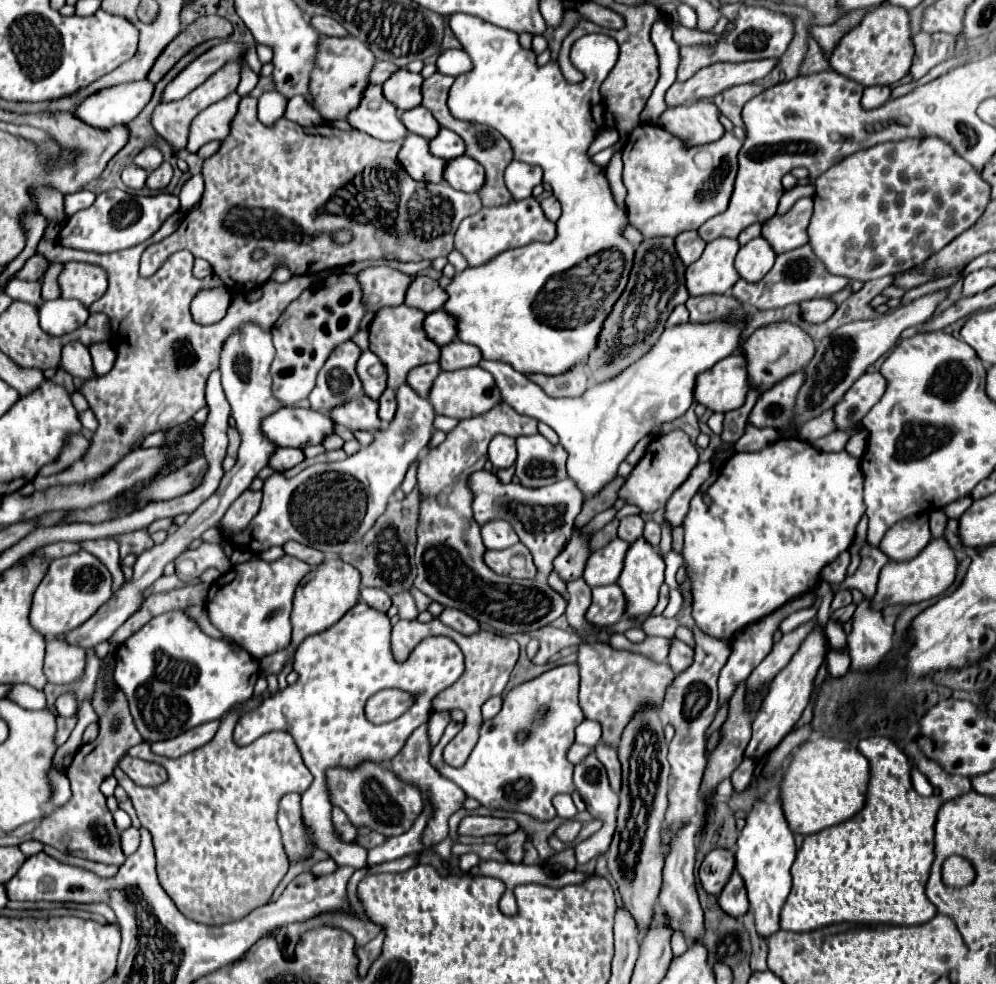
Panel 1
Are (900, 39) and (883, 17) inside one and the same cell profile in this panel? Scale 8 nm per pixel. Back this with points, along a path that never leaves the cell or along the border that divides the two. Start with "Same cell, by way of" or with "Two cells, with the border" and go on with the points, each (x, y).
Same cell, by way of (889, 28)

